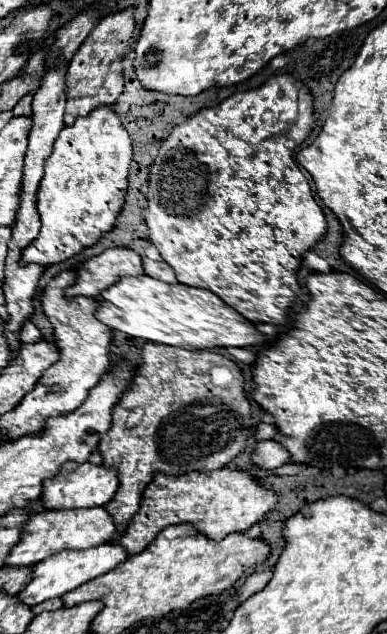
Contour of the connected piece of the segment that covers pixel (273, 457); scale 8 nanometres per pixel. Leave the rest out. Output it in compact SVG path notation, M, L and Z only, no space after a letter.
M266 440L266 442L258 442L254 446L250 460L258 470L274 470L274 468L286 464L288 456L290 454L282 444L278 444L276 440Z

